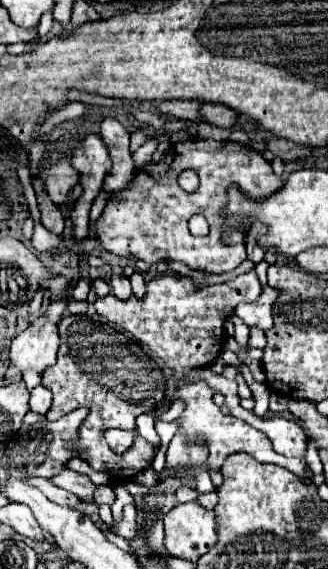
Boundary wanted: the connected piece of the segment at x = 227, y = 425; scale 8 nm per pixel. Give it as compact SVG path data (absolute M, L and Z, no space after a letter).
M206 381L188 383L188 385L180 387L180 389L176 389L176 395L182 395L184 401L186 401L186 409L184 409L184 417L182 417L182 421L184 421L184 425L182 425L182 427L184 427L184 435L192 437L192 435L196 435L196 433L202 433L202 435L208 437L208 449L210 449L208 465L210 465L210 469L220 471L220 467L222 467L222 463L224 463L224 459L226 459L228 455L238 453L238 451L246 451L246 453L250 453L256 461L260 461L260 463L274 463L274 465L286 467L288 471L292 471L292 473L298 475L298 477L300 477L302 473L306 473L308 467L306 467L304 457L300 457L300 459L298 459L298 457L282 457L280 453L274 453L274 449L272 449L272 445L270 445L270 439L268 439L262 431L250 427L246 421L240 421L240 419L236 419L236 417L226 417L226 415L222 415L220 407L212 401L214 393L216 393L216 391L214 391Z

